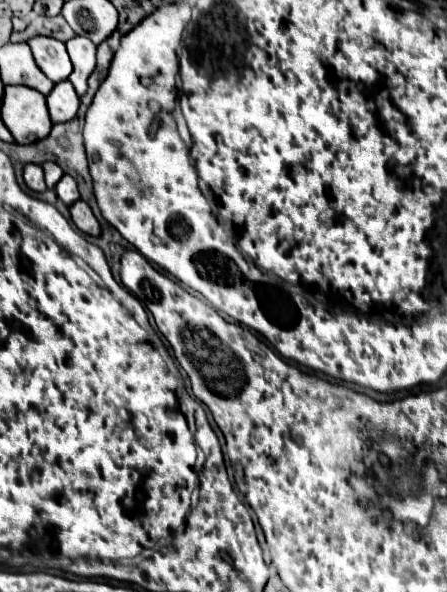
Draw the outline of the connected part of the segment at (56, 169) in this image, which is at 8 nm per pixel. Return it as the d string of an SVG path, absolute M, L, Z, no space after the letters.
M45 161L41 167L45 171L45 183L47 183L47 187L49 189L55 189L55 183L61 179L63 169L57 163L53 163L53 161Z

